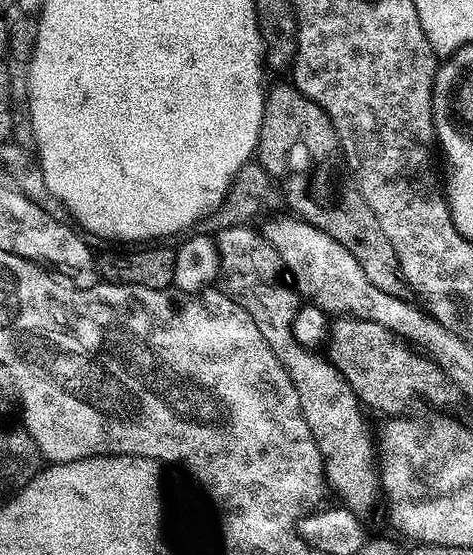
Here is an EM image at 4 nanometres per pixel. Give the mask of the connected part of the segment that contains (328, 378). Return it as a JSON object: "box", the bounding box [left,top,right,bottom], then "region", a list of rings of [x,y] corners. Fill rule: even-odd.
{"box":[216,225,378,504],"region":[[[249,225],[242,226],[232,226],[228,229],[221,230],[217,233],[216,243],[218,245],[218,255],[220,260],[220,268],[219,268],[219,279],[220,279],[220,289],[223,294],[228,296],[230,300],[234,303],[239,304],[240,308],[242,308],[245,312],[248,313],[248,316],[252,317],[252,320],[255,321],[256,328],[260,331],[260,336],[263,336],[264,340],[267,341],[268,346],[273,352],[273,355],[276,356],[278,360],[280,360],[280,364],[284,367],[285,371],[288,372],[289,378],[292,380],[294,387],[296,388],[296,396],[300,396],[300,408],[302,409],[302,415],[304,416],[304,420],[308,420],[308,428],[312,432],[312,436],[318,442],[318,447],[320,448],[320,452],[322,453],[322,460],[324,463],[324,470],[327,475],[330,474],[334,477],[334,482],[336,485],[342,489],[342,494],[346,501],[345,503],[354,504],[350,502],[370,502],[374,498],[374,486],[376,490],[376,485],[378,482],[378,478],[376,475],[376,462],[374,466],[374,454],[370,448],[370,432],[366,428],[365,422],[362,420],[362,414],[364,415],[363,407],[360,405],[357,396],[352,392],[352,388],[348,383],[340,378],[338,374],[338,370],[335,369],[333,365],[328,360],[325,360],[321,355],[316,356],[311,349],[307,347],[302,347],[294,338],[293,326],[294,326],[294,318],[295,314],[298,311],[299,307],[302,305],[301,299],[297,294],[297,291],[291,285],[282,284],[280,278],[284,272],[284,267],[282,261],[279,258],[279,252],[272,246],[271,242],[267,240],[265,235],[258,231],[256,232],[254,227]]]}

